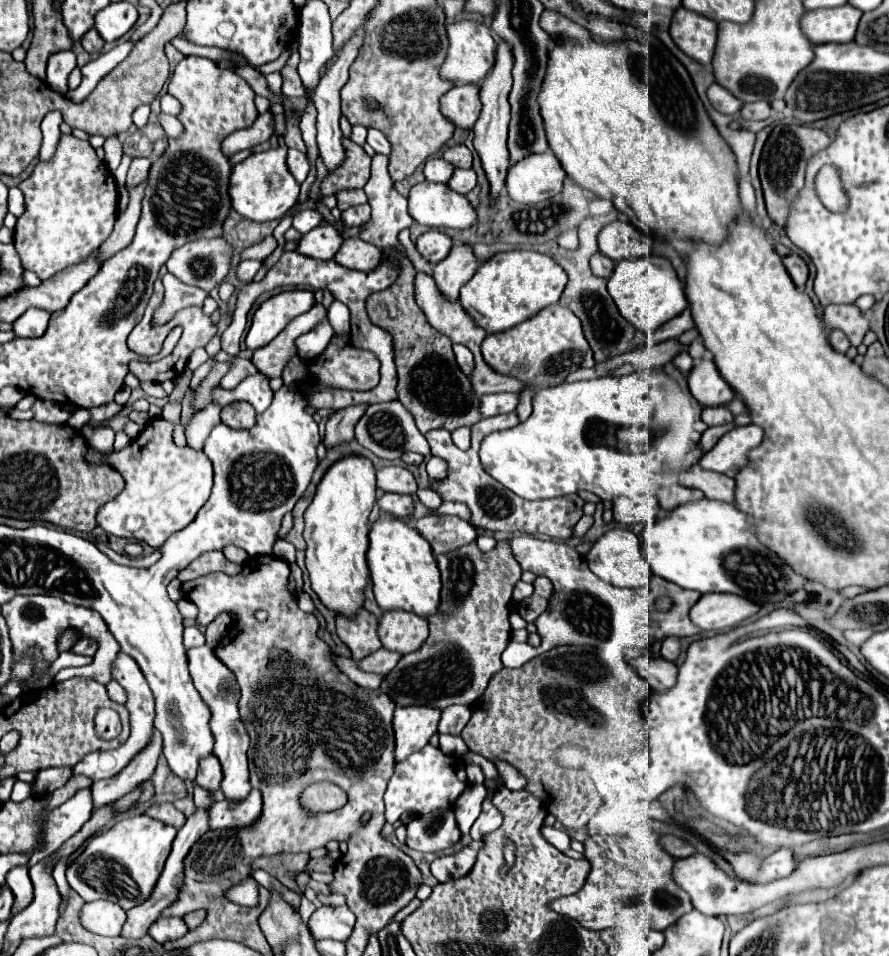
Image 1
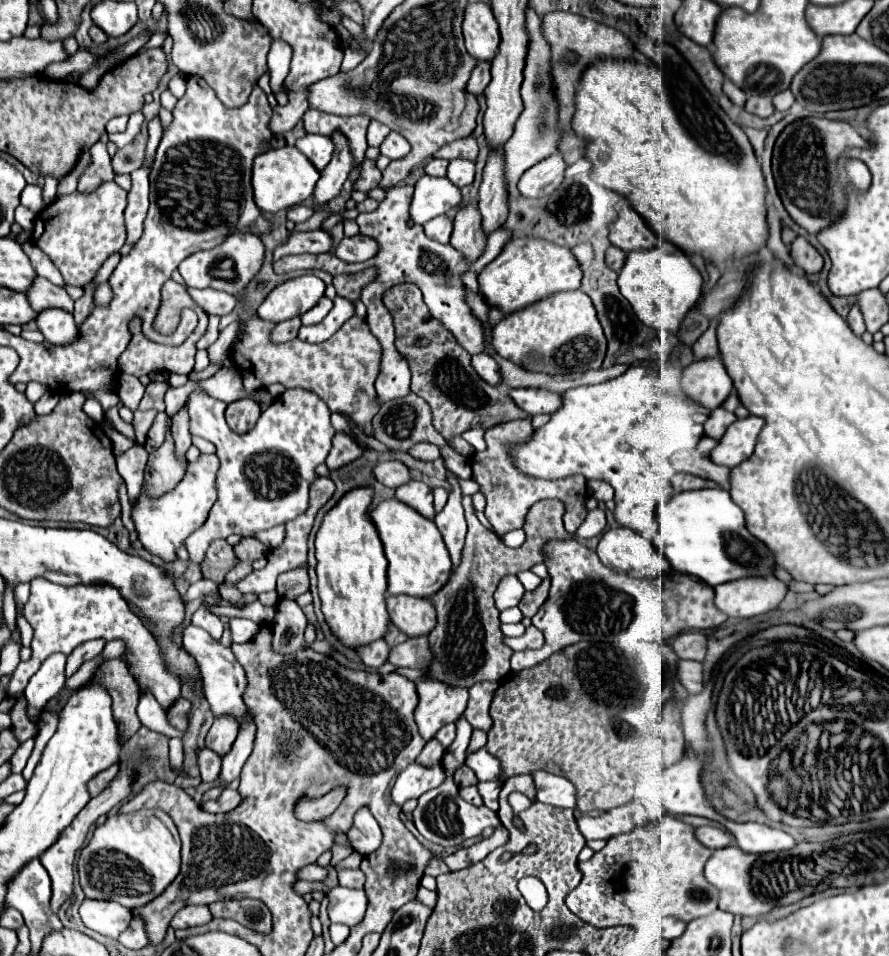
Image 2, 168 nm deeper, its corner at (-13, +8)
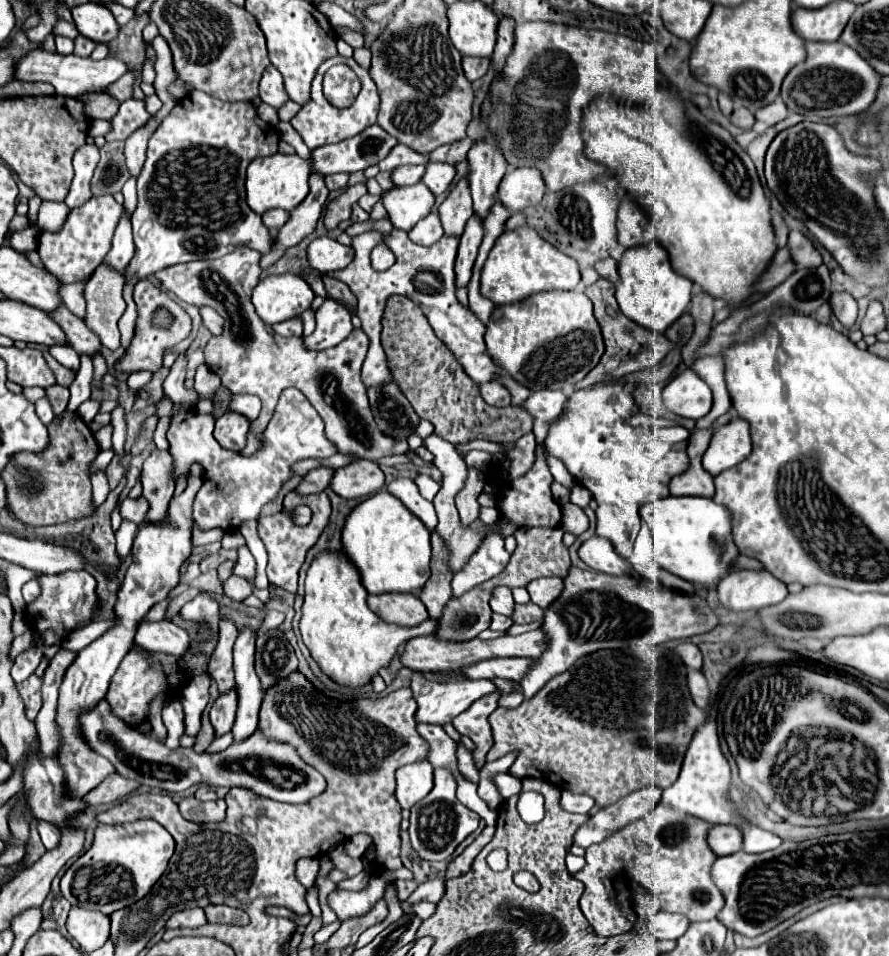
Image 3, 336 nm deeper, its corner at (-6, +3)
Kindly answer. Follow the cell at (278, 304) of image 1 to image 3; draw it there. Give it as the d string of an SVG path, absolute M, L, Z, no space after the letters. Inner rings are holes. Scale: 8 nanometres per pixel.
M269 275L259 281L253 291L253 305L257 315L267 323L275 325L293 317L299 317L311 307L315 293L311 285L299 275Z

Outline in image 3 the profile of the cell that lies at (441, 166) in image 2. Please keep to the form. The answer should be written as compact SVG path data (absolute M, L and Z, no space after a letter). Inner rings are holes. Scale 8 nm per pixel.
M405 165L405 167L399 167L393 173L393 183L395 185L415 185L425 175L425 169L427 169L425 165Z

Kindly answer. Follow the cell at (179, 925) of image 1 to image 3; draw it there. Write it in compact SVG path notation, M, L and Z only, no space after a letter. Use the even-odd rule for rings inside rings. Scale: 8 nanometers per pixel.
M195 907L195 909L185 909L185 911L177 911L169 917L167 921L167 929L177 929L177 927L201 927L205 925L207 919L205 919L205 913L203 909Z

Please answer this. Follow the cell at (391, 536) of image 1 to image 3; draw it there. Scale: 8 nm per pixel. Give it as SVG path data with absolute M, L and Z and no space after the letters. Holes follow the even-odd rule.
M387 491L367 497L351 511L343 527L343 553L353 559L371 595L419 593L431 575L431 533Z

